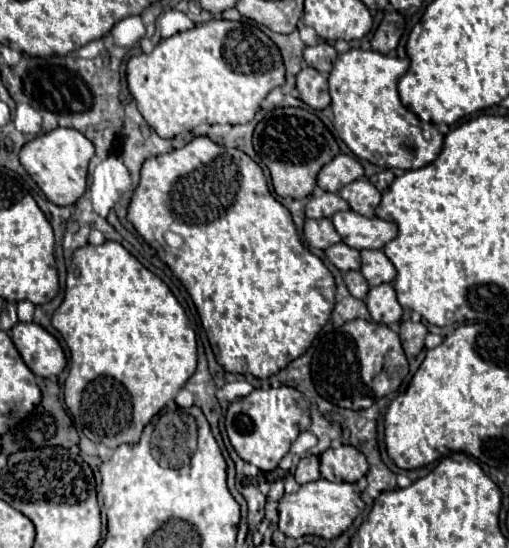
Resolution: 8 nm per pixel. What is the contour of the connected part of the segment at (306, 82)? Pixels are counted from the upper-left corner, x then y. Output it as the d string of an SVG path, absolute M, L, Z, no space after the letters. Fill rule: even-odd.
M314 68L300 70L300 74L296 78L296 90L300 92L300 100L306 102L314 110L322 110L322 108L326 108L330 104L328 82Z

